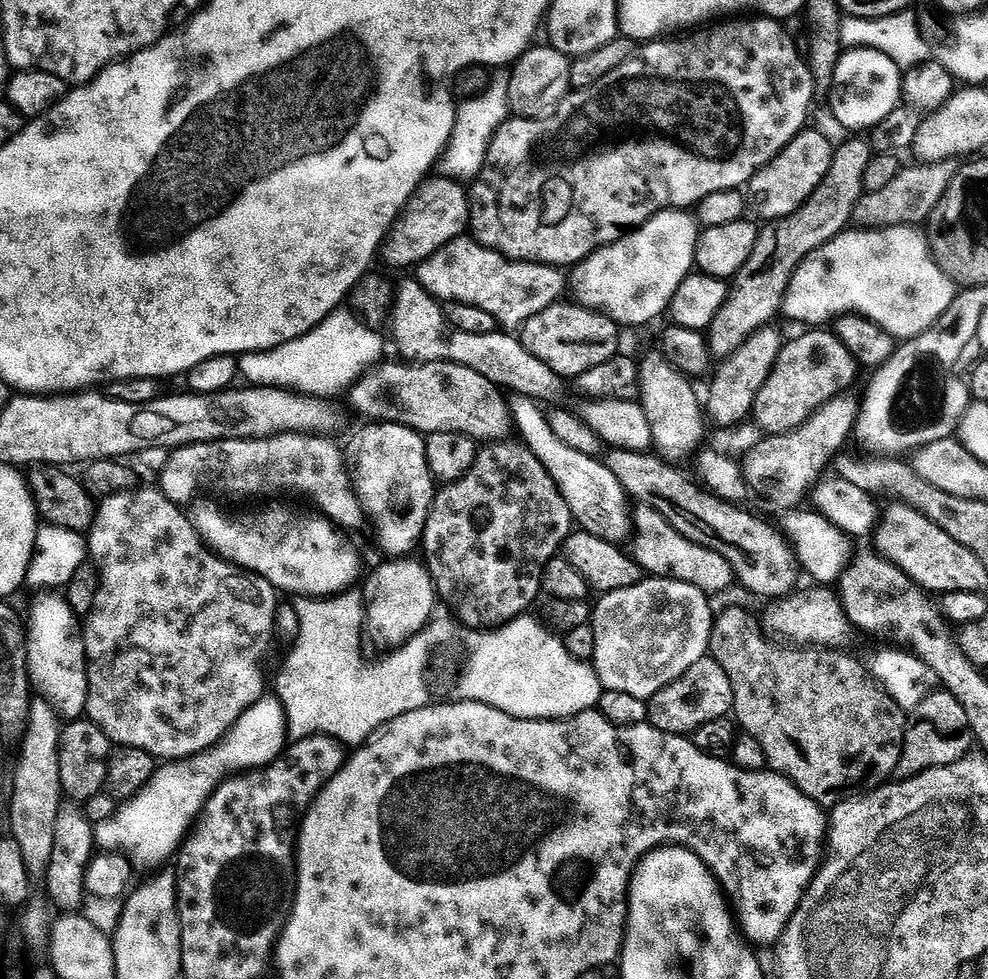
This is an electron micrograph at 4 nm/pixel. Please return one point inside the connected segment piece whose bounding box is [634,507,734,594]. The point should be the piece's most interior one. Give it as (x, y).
(661, 548)

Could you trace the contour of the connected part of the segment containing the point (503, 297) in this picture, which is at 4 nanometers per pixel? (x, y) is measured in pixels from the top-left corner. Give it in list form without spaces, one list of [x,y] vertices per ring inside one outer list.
[[[468,234],[452,238],[445,239],[418,265],[419,284],[436,300],[467,303],[500,318],[503,312],[518,311],[539,286],[542,271],[539,263],[509,259]]]

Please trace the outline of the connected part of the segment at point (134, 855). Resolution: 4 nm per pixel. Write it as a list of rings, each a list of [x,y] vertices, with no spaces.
[[[279,695],[262,697],[253,708],[252,705],[245,707],[239,720],[219,742],[187,758],[173,759],[165,763],[168,764],[165,768],[158,769],[156,777],[137,794],[136,800],[130,801],[104,829],[99,829],[99,847],[104,850],[121,848],[128,852],[136,868],[163,869],[167,865],[164,863],[179,853],[180,845],[220,781],[233,774],[267,767],[284,755],[288,736],[288,713]]]

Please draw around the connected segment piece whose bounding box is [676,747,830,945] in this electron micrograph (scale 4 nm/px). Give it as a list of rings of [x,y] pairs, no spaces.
[[[703,747],[698,749],[696,756],[688,760],[692,772],[680,772],[680,776],[676,776],[680,792],[692,796],[692,828],[688,828],[688,840],[683,847],[699,856],[705,867],[715,873],[721,889],[733,901],[736,899],[744,908],[756,908],[752,920],[761,924],[761,928],[753,934],[751,943],[775,945],[778,934],[783,932],[788,917],[796,911],[822,863],[826,833],[830,828],[829,817],[816,805],[819,803],[813,797],[797,788],[784,773],[742,769],[731,759],[723,760],[710,753]]]

